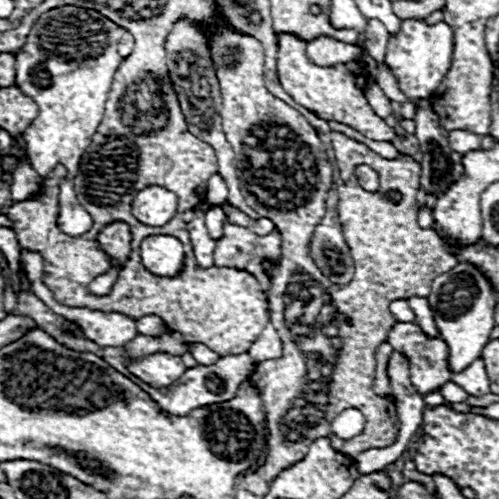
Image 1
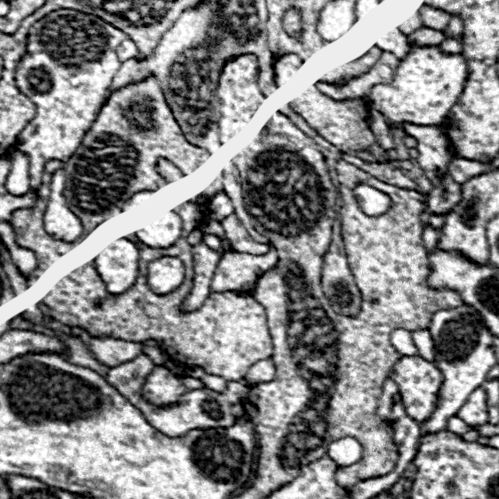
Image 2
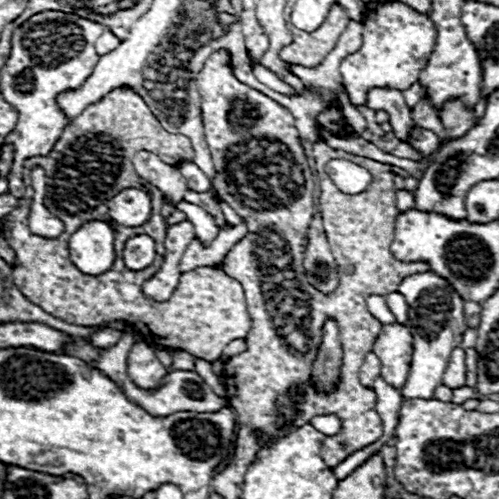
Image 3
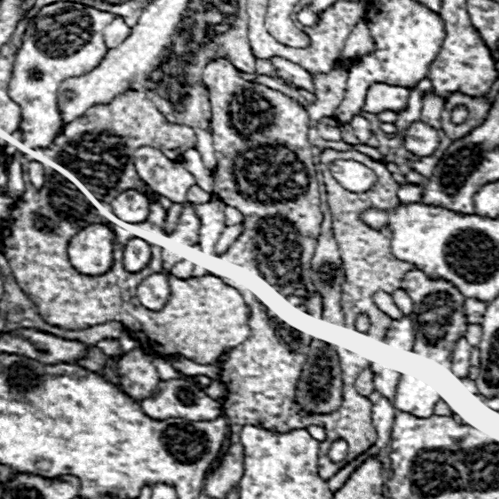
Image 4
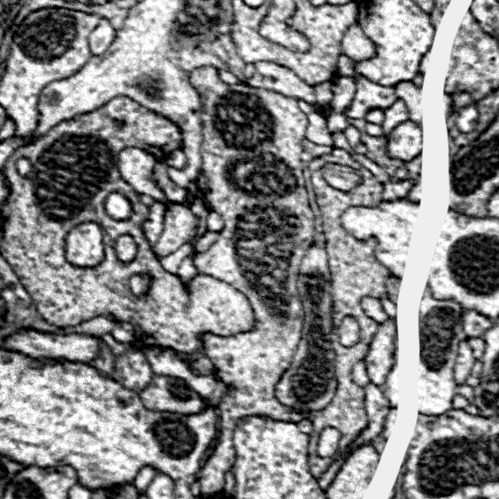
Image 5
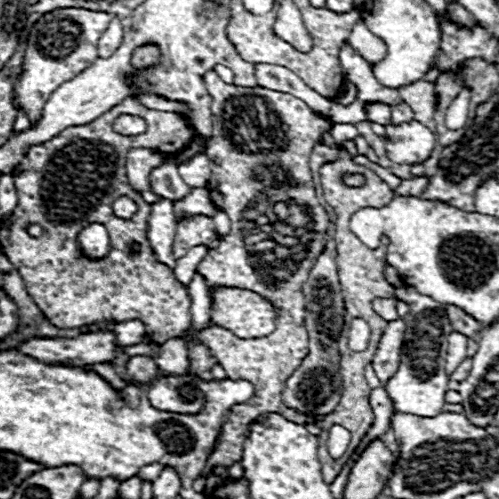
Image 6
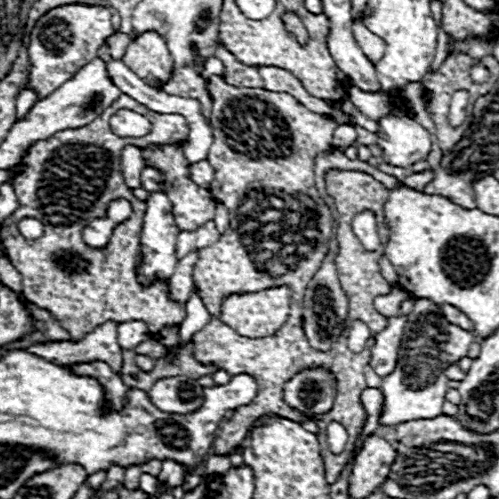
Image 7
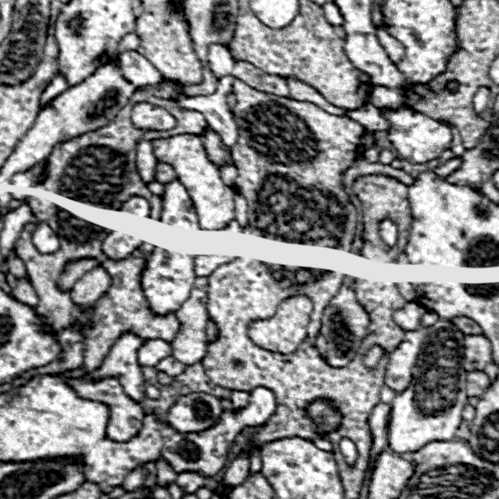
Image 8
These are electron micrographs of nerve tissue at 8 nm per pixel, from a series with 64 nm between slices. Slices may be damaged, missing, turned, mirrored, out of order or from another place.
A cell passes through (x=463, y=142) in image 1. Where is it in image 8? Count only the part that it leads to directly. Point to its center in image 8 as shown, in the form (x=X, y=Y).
(x=422, y=140)

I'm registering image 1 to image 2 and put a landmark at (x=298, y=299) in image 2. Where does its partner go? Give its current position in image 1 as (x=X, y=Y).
(x=294, y=271)

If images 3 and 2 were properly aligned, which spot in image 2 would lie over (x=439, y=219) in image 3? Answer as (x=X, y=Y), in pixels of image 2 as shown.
(x=465, y=252)

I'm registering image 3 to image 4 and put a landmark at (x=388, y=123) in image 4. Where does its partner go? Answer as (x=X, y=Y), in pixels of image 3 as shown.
(x=383, y=122)

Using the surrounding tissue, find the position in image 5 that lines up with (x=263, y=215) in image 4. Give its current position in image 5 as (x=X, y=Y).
(x=250, y=218)

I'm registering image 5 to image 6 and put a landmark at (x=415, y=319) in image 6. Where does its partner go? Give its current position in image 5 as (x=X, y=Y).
(x=425, y=321)

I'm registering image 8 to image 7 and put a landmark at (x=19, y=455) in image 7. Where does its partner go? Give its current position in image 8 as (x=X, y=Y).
(x=34, y=479)

